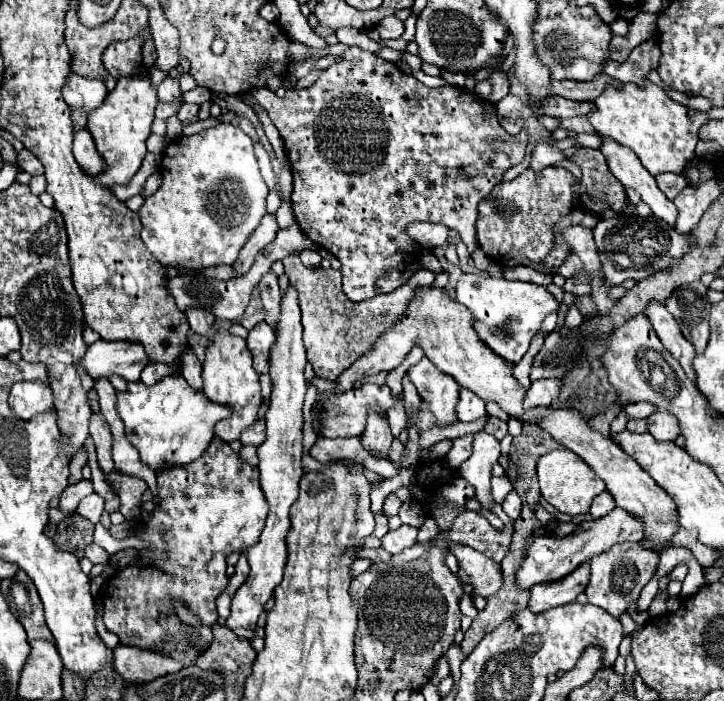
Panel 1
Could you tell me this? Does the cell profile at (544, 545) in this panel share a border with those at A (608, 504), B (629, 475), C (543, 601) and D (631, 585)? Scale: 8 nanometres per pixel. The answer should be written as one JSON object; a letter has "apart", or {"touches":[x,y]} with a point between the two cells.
{"A":{"touches":[606,514]},"B":{"touches":[636,517]},"C":{"touches":[562,576]},"D":{"touches":[612,546]}}

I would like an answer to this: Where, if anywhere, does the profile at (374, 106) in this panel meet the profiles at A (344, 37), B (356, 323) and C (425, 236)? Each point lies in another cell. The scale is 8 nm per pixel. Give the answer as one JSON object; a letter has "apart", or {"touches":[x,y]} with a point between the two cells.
{"A":{"touches":[362,49]},"B":{"touches":[349,298]},"C":{"touches":[427,222]}}

